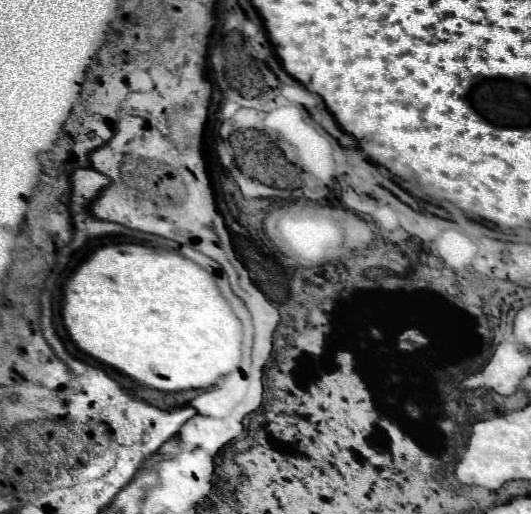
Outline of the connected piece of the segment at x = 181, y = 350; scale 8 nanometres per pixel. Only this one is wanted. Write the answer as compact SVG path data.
M132 242L98 248L66 280L62 320L70 340L82 352L162 392L210 388L240 364L242 324L220 296L216 282L198 264L164 248Z

